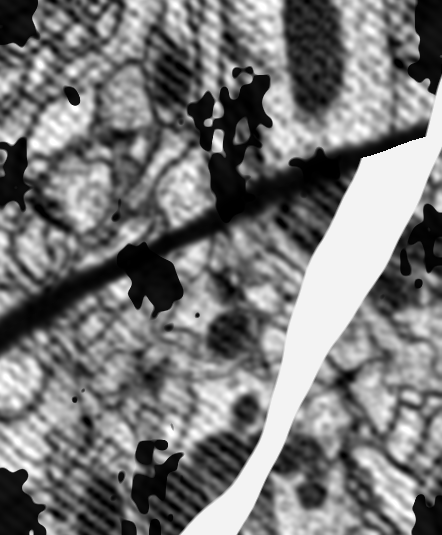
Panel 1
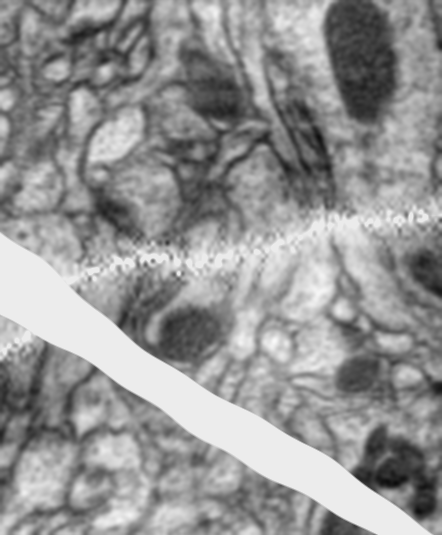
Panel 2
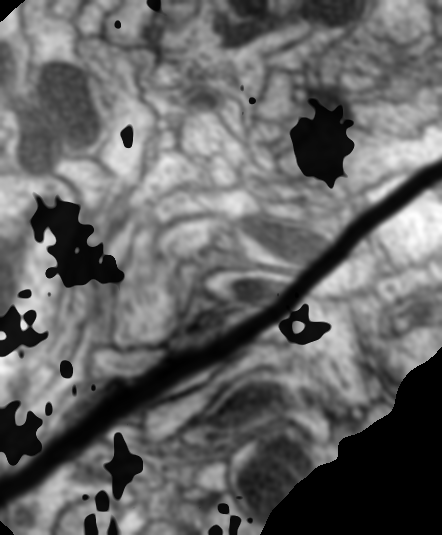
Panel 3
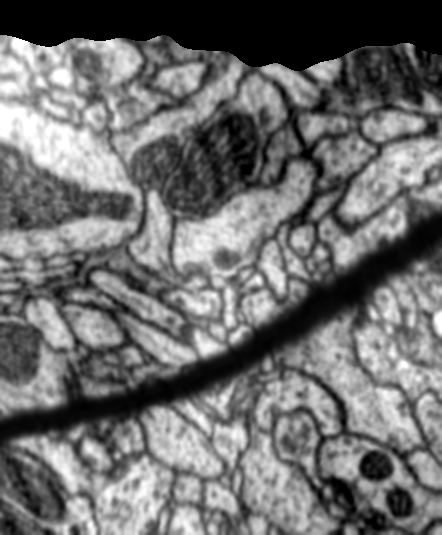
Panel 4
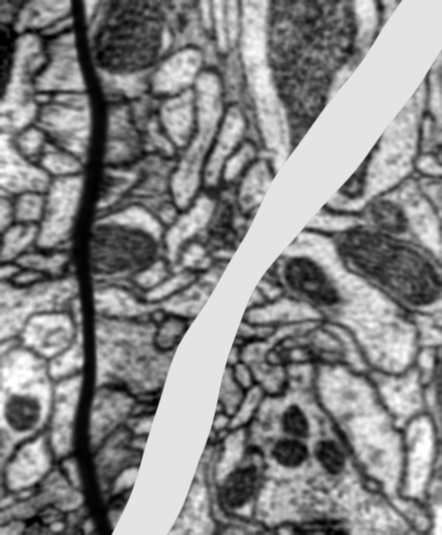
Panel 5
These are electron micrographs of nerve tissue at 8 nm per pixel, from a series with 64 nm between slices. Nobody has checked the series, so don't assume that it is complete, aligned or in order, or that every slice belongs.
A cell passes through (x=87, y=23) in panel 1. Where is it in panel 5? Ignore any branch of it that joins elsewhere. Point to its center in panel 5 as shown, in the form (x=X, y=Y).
(x=45, y=8)

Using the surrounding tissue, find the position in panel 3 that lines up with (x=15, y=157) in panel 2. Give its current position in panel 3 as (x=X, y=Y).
(x=275, y=412)

